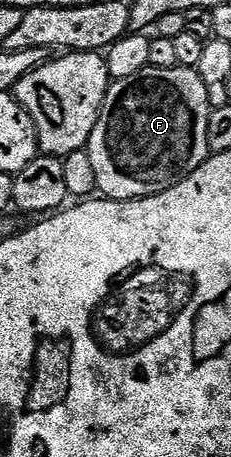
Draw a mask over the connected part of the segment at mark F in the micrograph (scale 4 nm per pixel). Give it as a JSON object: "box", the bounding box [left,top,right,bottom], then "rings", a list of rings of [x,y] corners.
{"box":[87,66,211,200],"rings":[[[150,66],[138,76],[113,80],[101,117],[87,145],[91,166],[95,170],[97,192],[110,200],[141,200],[145,196],[166,192],[187,179],[211,155],[207,142],[210,111],[207,86],[203,86],[203,78],[195,68]]]}

